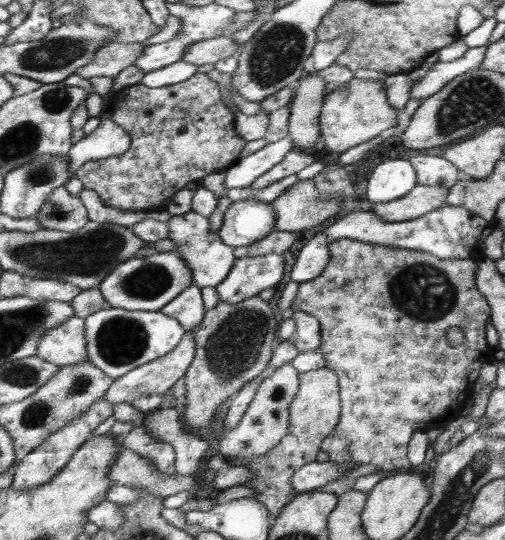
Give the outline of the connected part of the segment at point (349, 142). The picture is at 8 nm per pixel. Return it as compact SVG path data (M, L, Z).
M353 79L350 83L338 86L323 99L319 117L319 134L324 138L322 144L330 152L346 152L394 127L398 112L388 103L383 83Z

